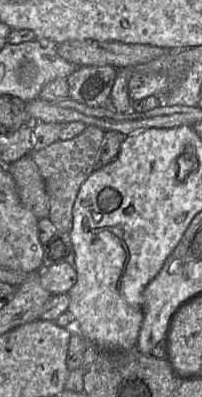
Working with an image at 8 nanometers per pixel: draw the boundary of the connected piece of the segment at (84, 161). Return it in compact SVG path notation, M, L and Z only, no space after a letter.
M88 125L77 137L71 140L58 140L31 156L39 167L50 199L49 219L58 232L70 233L73 227L73 206L81 186L97 170L98 156L103 145L105 131L97 126Z

